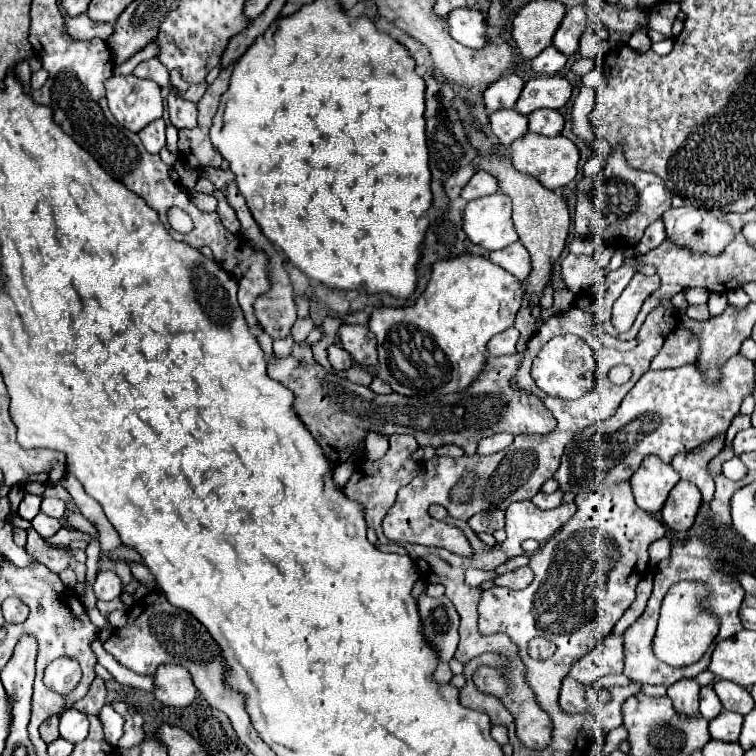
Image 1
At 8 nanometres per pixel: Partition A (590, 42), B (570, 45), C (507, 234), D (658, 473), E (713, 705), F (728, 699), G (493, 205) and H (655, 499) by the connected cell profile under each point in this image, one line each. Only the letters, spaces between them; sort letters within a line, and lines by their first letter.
A
B
C G
D H
E
F

